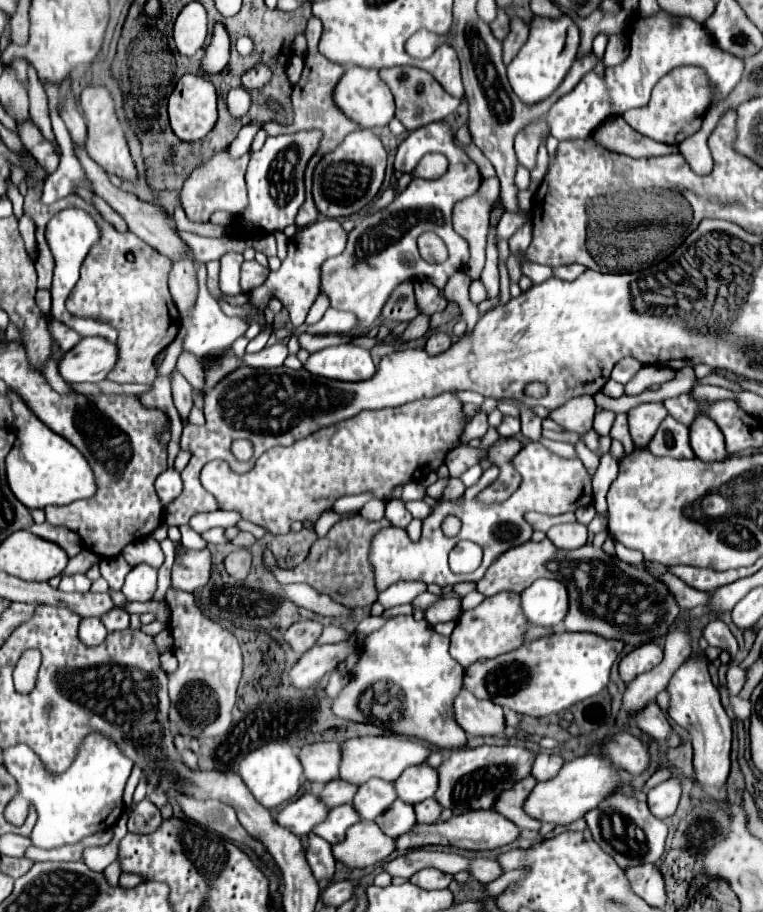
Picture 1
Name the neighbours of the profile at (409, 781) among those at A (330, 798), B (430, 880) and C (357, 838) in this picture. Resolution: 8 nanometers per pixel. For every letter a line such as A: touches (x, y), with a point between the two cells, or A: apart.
A: apart
B: apart
C: apart

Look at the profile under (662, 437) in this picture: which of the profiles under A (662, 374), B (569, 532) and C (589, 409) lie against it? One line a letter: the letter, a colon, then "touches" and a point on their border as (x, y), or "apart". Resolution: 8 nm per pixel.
A: apart
B: apart
C: apart

